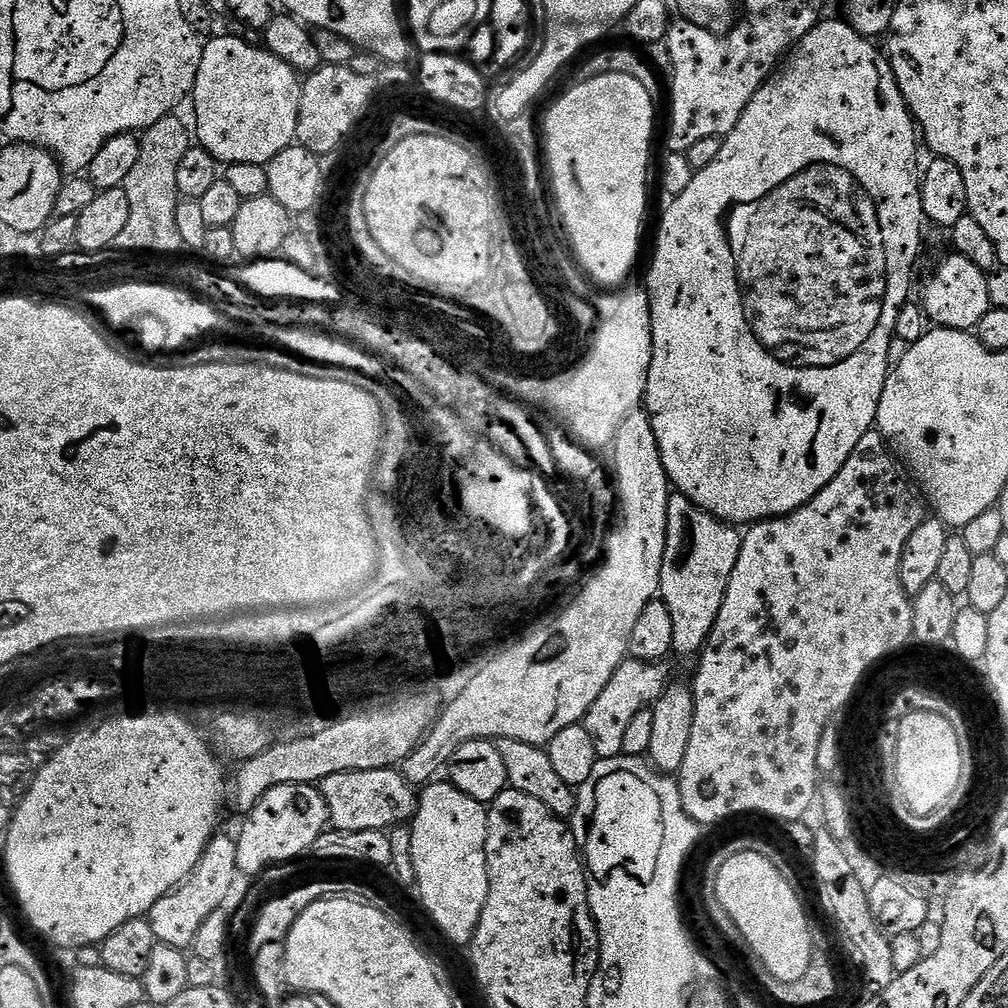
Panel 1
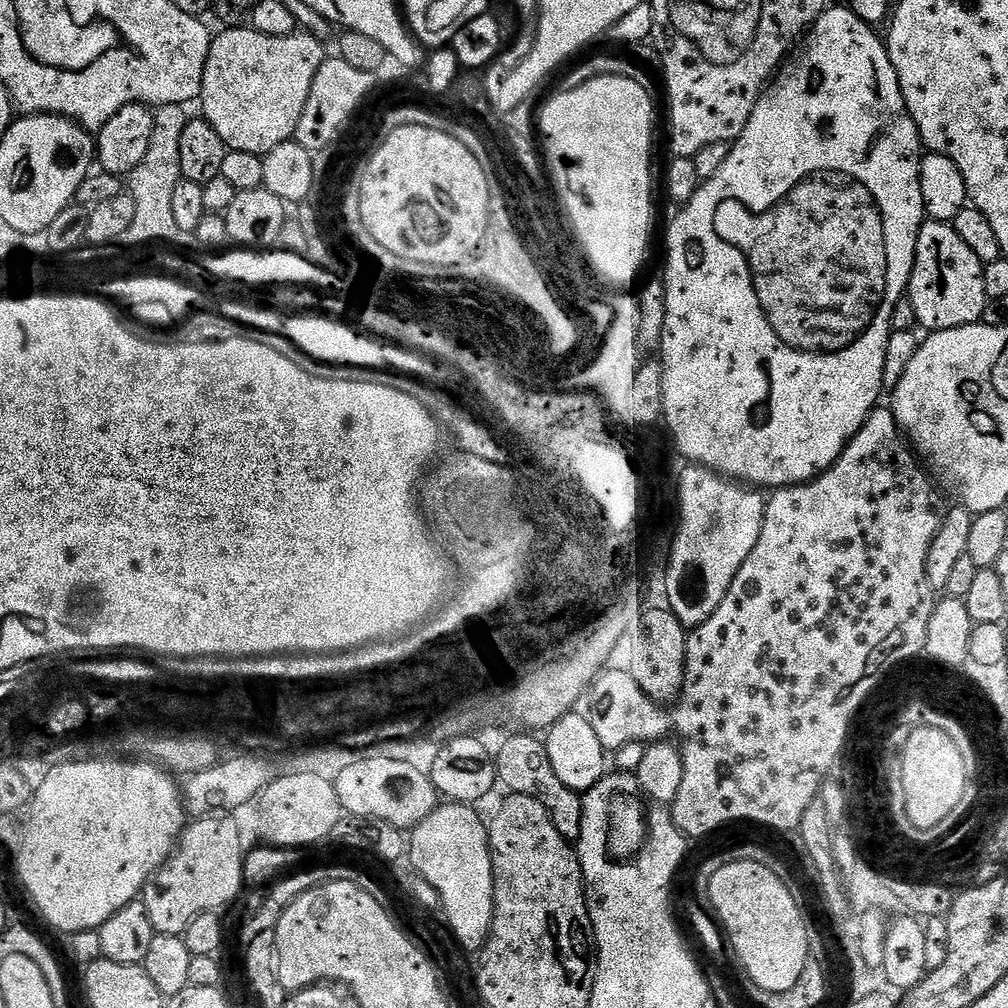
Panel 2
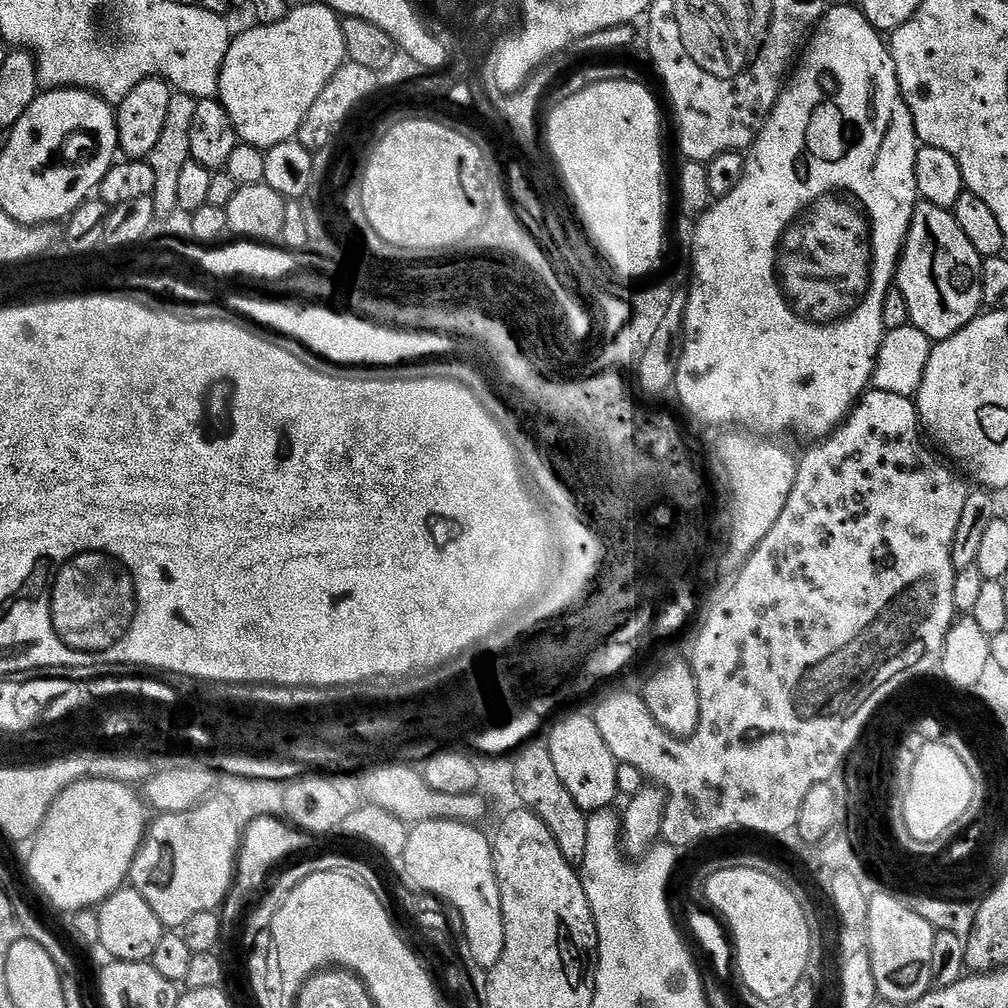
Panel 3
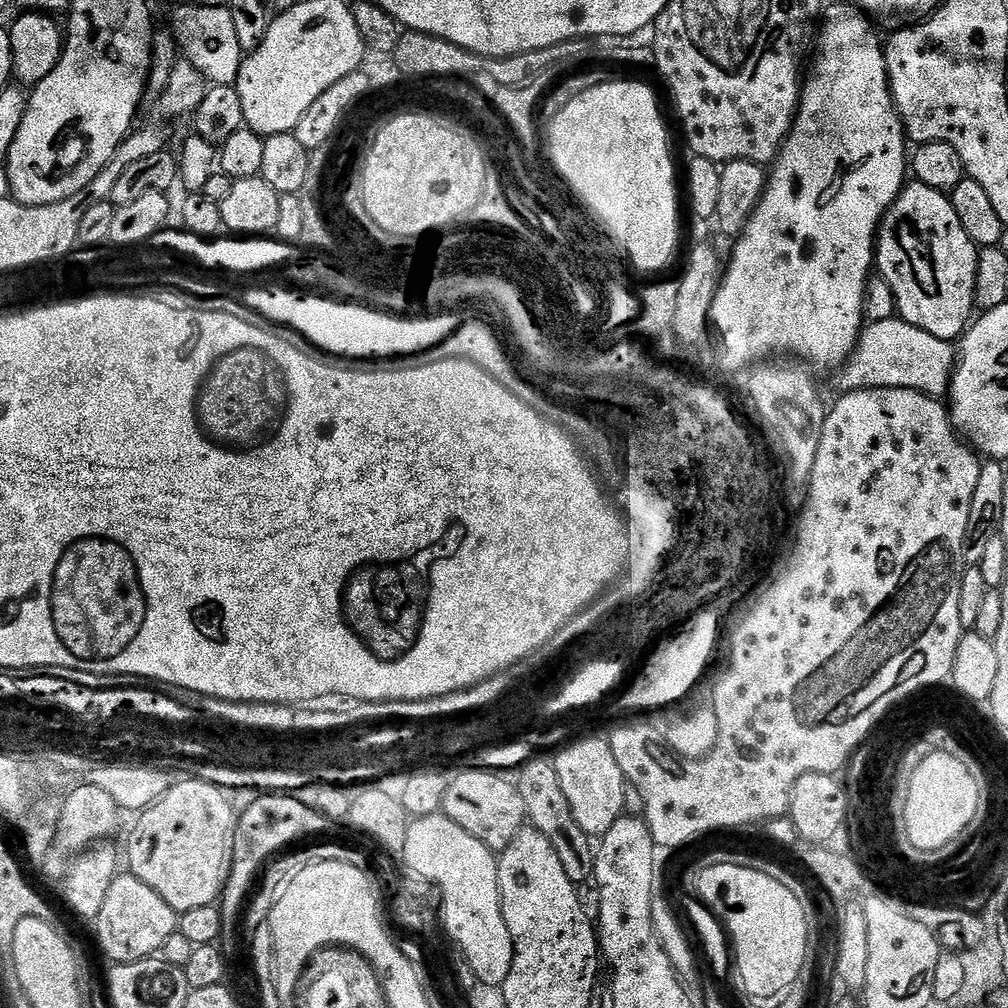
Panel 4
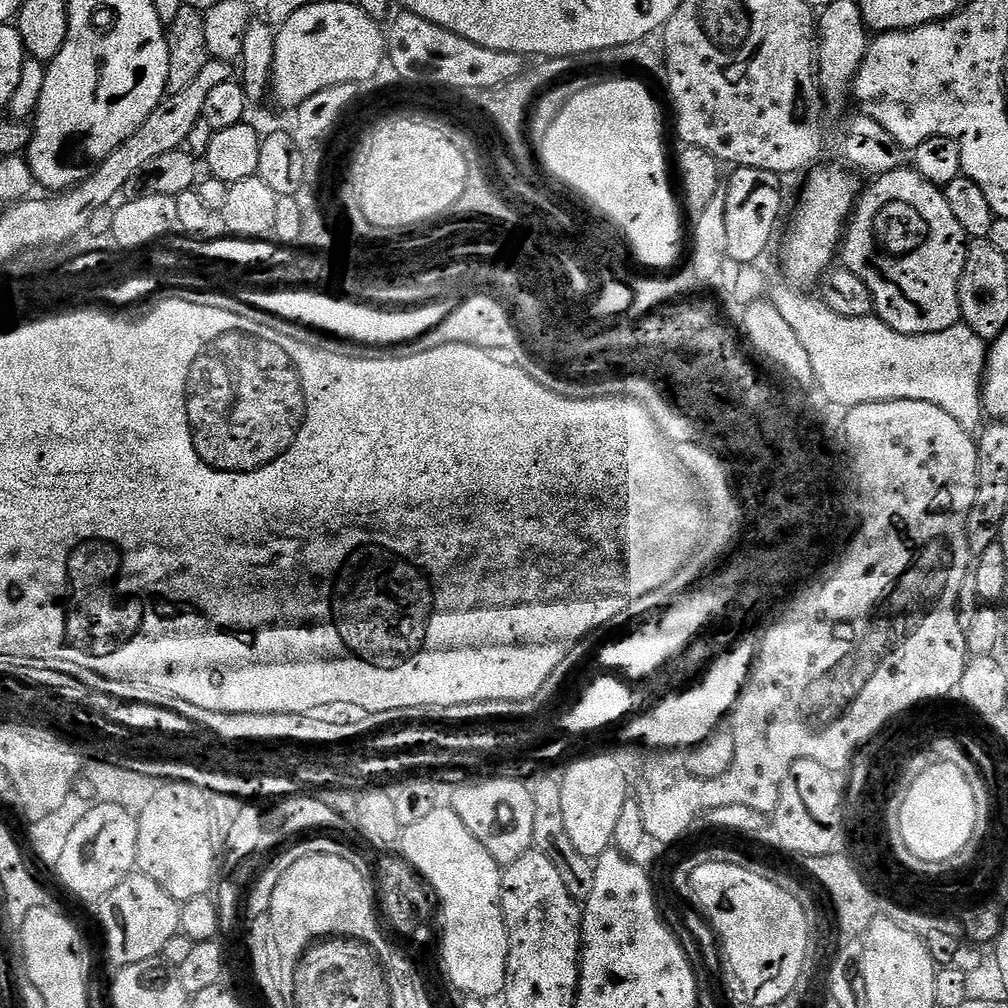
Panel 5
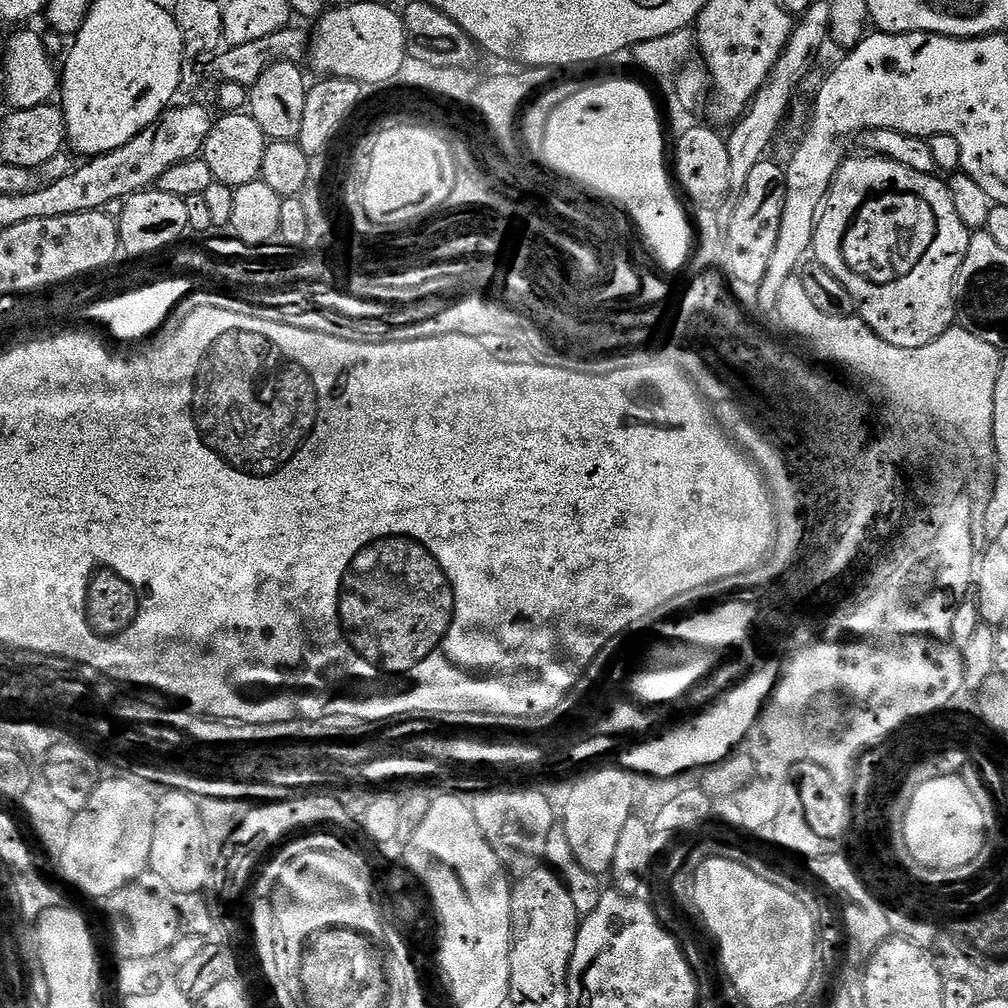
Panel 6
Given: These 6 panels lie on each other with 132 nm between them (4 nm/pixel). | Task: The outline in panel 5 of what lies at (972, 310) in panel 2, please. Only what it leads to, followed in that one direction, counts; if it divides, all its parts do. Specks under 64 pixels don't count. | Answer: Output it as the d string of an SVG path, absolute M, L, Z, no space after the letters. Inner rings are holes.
M911 167L899 168L890 174L882 174L871 181L872 185L865 187L862 192L862 199L857 203L847 225L842 241L842 264L843 267L850 269L866 286L872 295L872 307L875 315L889 324L895 332L901 332L907 336L921 336L922 334L934 334L947 328L953 328L955 324L961 323L960 318L960 279L962 270L966 266L966 254L970 238L958 226L958 218L950 210L950 205L946 203L943 191L937 185L931 184L922 174L918 174Z

